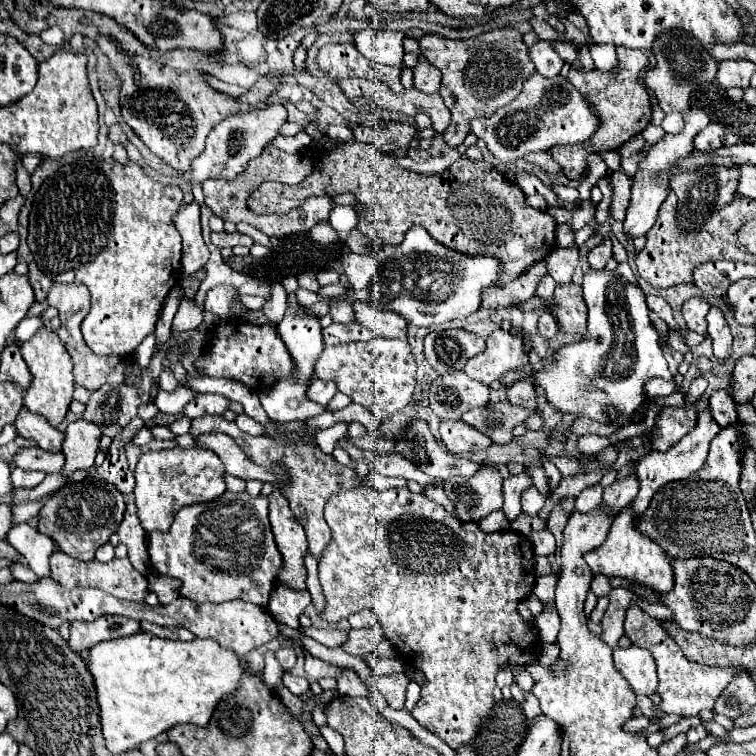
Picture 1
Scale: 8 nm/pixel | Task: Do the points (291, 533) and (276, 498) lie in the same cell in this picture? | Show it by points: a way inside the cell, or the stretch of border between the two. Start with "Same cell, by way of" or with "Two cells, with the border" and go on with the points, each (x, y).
Same cell, by way of (290, 534), (277, 519)

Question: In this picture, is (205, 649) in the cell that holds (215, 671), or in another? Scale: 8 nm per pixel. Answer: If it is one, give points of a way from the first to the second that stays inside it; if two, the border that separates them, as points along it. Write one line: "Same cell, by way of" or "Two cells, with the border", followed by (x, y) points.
Same cell, by way of (209, 660)

